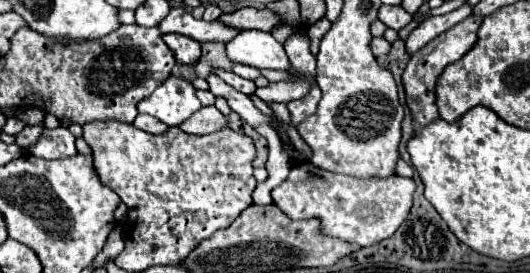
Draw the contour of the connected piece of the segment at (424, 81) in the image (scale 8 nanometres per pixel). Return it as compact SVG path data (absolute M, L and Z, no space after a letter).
M468 16L466 20L462 20L460 24L456 24L454 28L442 32L440 36L436 36L434 40L430 40L424 48L420 48L418 52L414 52L414 56L410 58L404 74L402 74L402 82L404 82L404 90L406 90L406 100L408 100L408 108L412 110L412 116L418 124L426 126L432 120L438 118L438 108L434 104L434 86L436 86L436 78L438 74L452 62L460 60L476 42L476 30L480 26L482 18L472 18Z

